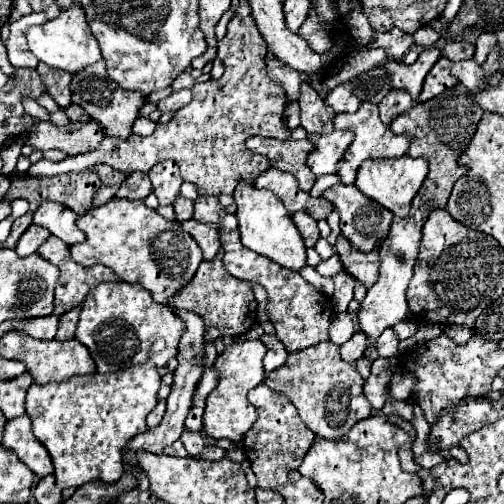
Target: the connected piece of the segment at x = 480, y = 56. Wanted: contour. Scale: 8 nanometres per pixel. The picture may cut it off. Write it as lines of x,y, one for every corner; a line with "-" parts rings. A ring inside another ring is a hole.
480,33
478,41
476,41
474,61
482,65
482,63
484,63
484,59
486,59
486,55
494,49
494,45
496,45
496,37
494,37
494,35
490,35
490,33

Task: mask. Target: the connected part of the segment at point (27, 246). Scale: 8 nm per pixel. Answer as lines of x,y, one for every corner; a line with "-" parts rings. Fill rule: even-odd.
30,225
30,229
20,237
18,241
18,247
16,247
16,253
20,257
28,257
28,255
34,255
38,251
38,247
50,237
52,233
48,233
48,229
40,229
38,225

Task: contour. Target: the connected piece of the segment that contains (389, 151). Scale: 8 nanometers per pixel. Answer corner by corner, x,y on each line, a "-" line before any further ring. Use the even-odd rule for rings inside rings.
366,101
364,105
360,105
360,109
356,113
338,113
334,117
334,127
336,129
348,129
354,133
354,143
348,147
348,153
344,155
344,161
340,161
340,181
342,183
354,183
356,179
356,171
360,169
362,161
366,159
394,159
394,157
404,157
408,153
410,147
410,137
404,135
394,135
390,131
388,125
384,125
378,117
378,107
370,101

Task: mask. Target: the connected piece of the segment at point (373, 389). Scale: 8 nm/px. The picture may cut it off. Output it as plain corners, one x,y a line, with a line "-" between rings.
378,357
372,363
370,377
364,383
364,395
376,411
382,411
382,407
388,399
388,381
390,381
390,377
392,377
390,359
388,357

